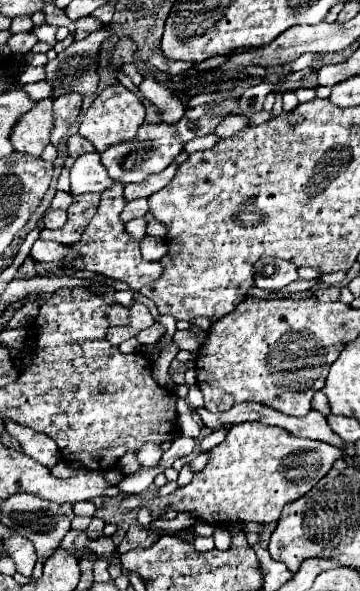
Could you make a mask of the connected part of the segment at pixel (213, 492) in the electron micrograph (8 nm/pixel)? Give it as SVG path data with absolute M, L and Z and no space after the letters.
M242 422L240 426L232 426L228 430L228 436L222 444L214 446L210 450L210 462L194 474L192 482L188 486L178 488L176 492L160 498L148 498L142 508L146 508L152 518L162 518L166 510L176 510L176 512L188 512L192 518L212 524L216 528L228 528L230 524L236 522L260 522L260 524L270 524L278 522L282 508L288 502L294 502L296 498L302 498L322 476L328 474L332 464L342 458L344 452L336 446L324 444L320 440L308 440L300 438L294 434L288 434L286 430L276 430L274 426L260 426L258 422Z

